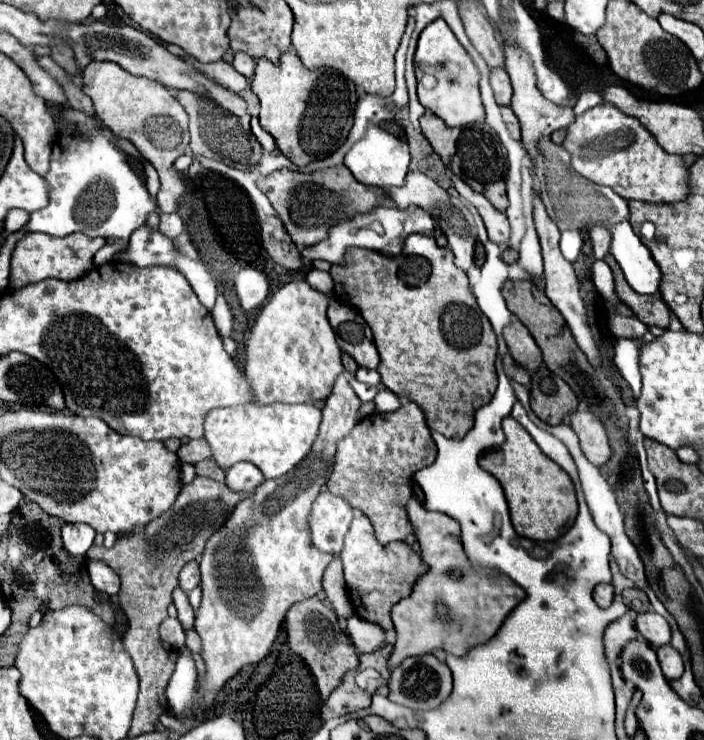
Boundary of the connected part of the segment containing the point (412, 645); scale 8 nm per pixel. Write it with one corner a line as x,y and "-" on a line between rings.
414,497
406,503
406,513
408,513
408,519
412,523
414,535
420,543
422,559
428,565
428,573
424,573
420,577
420,583
416,583
412,595
402,599
400,603
396,603
396,607
392,609
392,621
394,621
394,627
398,631
398,641
394,643
394,651
390,653
388,669
400,665
400,661
404,661
408,655
430,653
434,649
444,649
444,651
454,653
454,655
466,653
468,645
482,643
482,641
490,639
498,631
498,627
502,625
506,615
526,597
526,593
516,583
512,583
508,577
494,573
494,571
480,571
478,573
468,563
464,549
462,549
462,543
460,543
460,525
454,519
450,519
448,515
426,511

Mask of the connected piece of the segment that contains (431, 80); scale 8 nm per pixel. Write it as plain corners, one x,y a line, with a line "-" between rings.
436,19
420,33
418,49
414,55
414,67
416,67
420,103
434,115
438,115
448,127
464,127
470,123
484,121
484,107
478,91
480,75
470,55
452,35
444,19

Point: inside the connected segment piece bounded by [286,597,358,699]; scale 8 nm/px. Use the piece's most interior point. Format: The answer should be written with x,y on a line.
313,633

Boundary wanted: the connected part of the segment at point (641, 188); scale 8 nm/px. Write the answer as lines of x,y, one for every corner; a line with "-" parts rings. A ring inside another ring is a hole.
600,103
578,115
566,129
562,147
570,153
576,173
614,189
624,199
676,203
688,193
688,167
682,163
682,157
666,153
636,117
624,115
610,103

